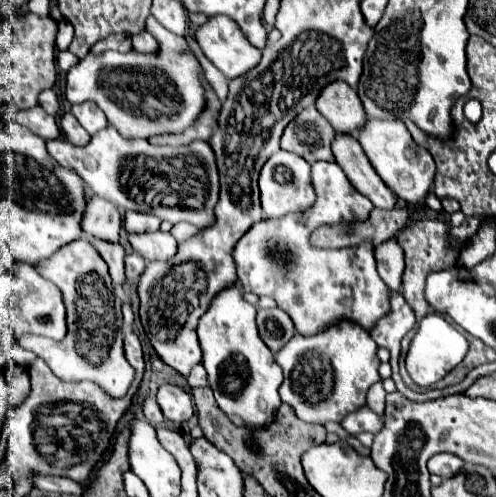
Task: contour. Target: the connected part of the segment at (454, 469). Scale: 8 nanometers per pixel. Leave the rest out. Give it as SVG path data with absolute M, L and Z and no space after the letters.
M435 454L435 456L427 462L429 472L431 472L431 474L437 474L437 476L441 476L441 478L451 478L451 476L455 476L463 464L465 464L465 462L463 462L459 456L455 456L455 454Z

